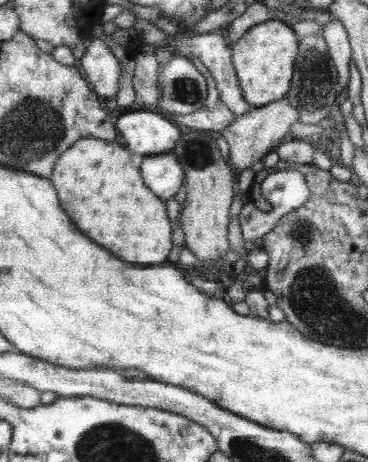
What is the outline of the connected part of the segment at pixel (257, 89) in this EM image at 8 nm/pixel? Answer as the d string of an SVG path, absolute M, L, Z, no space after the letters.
M275 19L255 26L243 40L233 46L238 75L246 99L253 106L264 107L288 98L294 86L301 43L292 25Z

